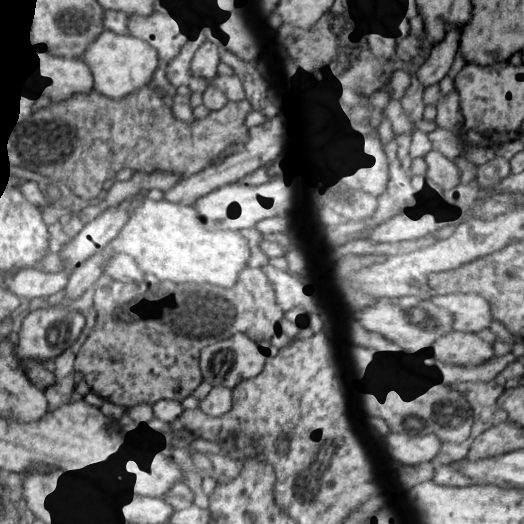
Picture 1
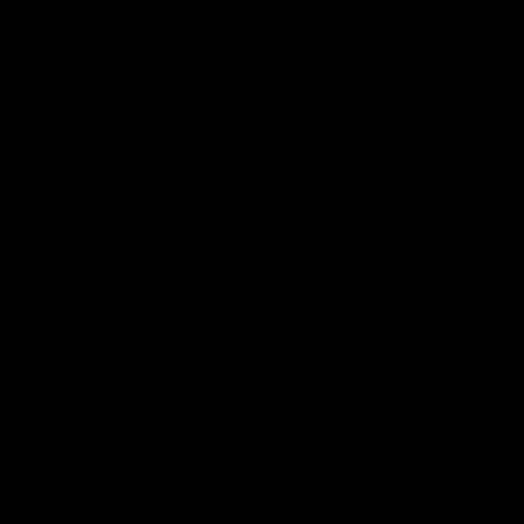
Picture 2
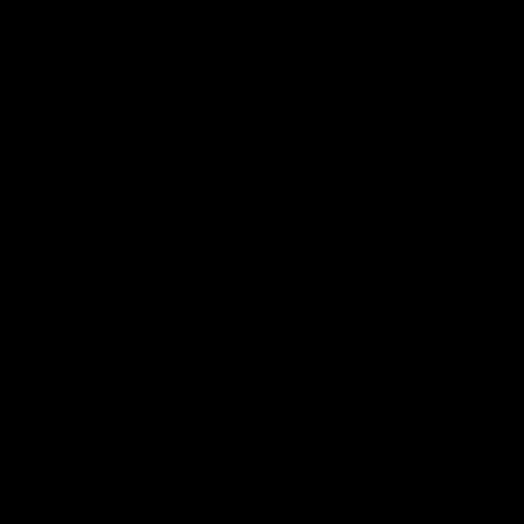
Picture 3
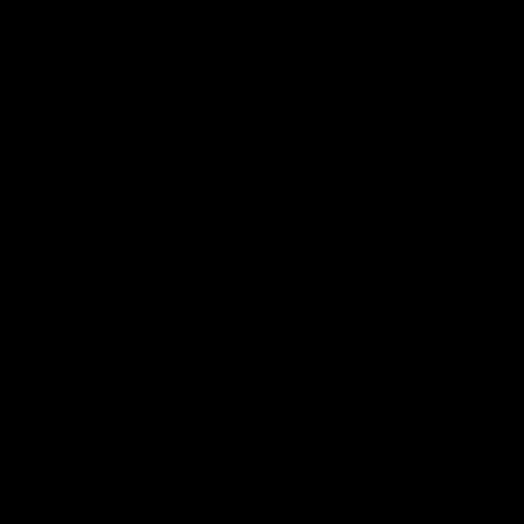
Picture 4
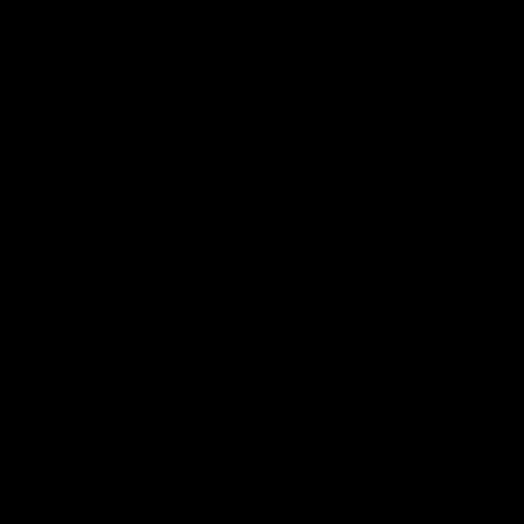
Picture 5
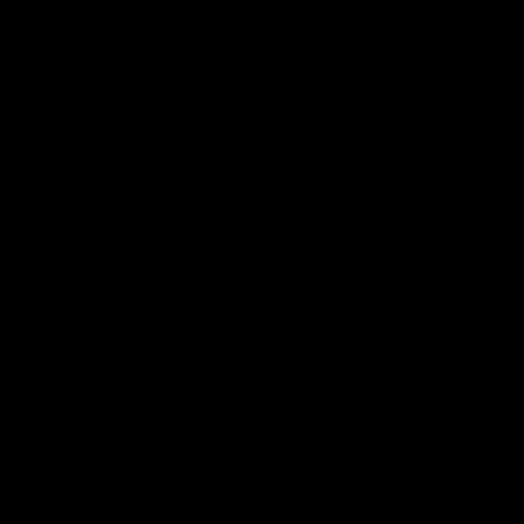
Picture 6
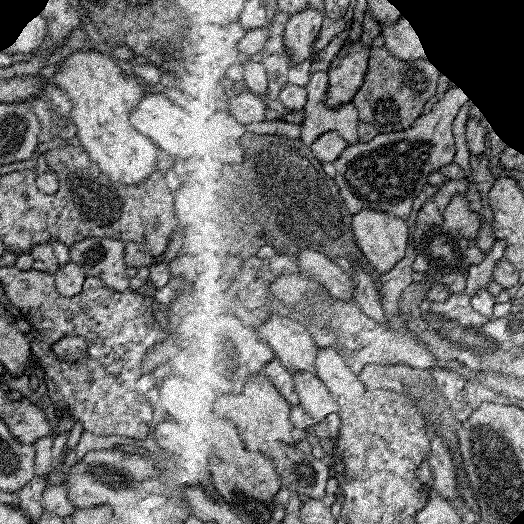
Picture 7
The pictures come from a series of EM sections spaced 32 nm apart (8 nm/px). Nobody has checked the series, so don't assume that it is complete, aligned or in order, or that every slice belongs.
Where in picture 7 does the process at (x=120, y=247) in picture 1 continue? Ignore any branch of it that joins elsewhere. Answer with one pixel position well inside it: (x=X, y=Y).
(x=101, y=93)

